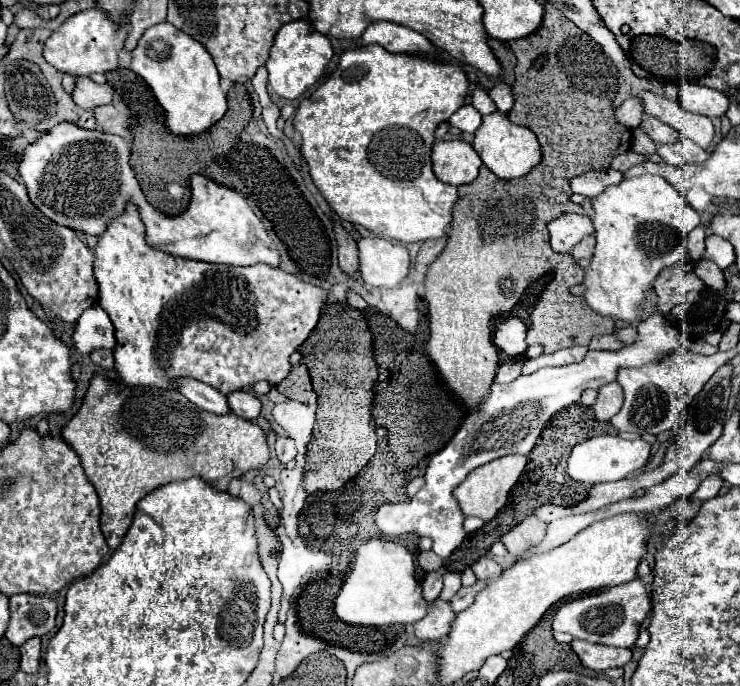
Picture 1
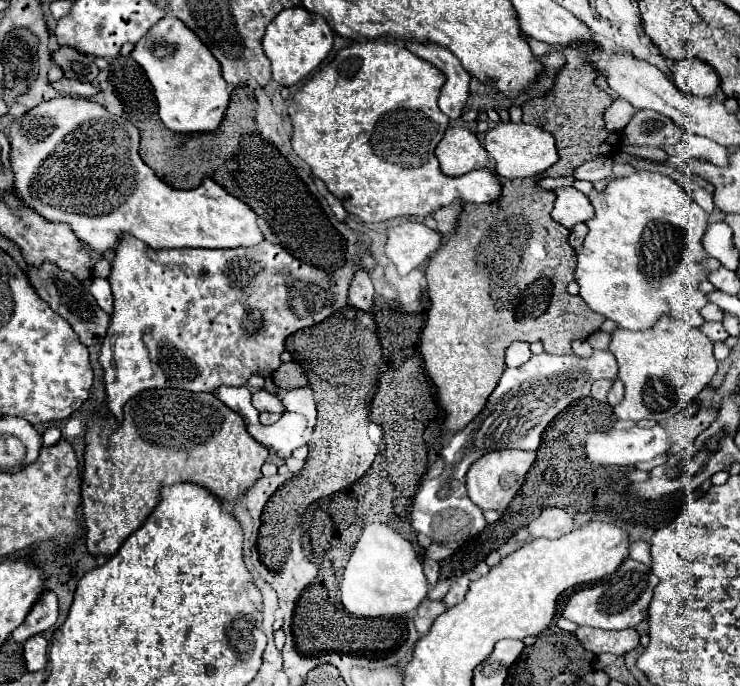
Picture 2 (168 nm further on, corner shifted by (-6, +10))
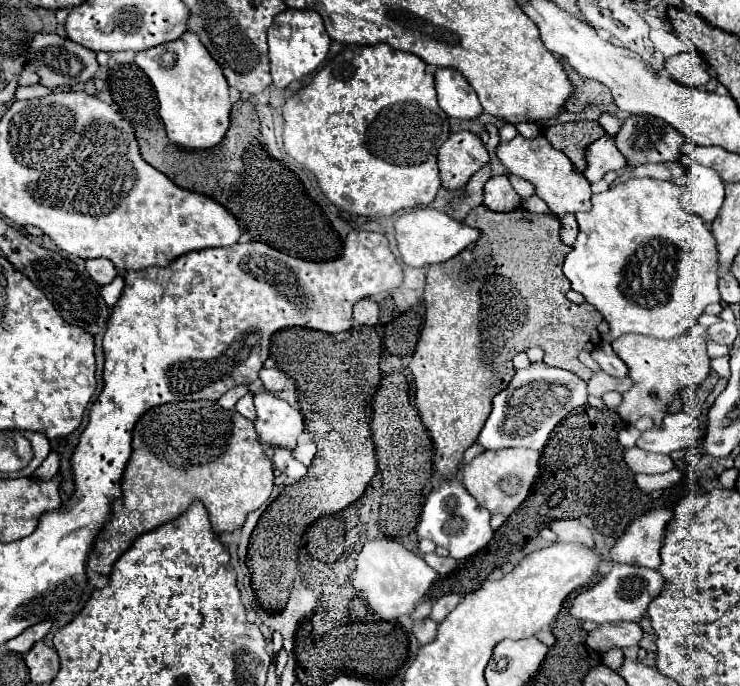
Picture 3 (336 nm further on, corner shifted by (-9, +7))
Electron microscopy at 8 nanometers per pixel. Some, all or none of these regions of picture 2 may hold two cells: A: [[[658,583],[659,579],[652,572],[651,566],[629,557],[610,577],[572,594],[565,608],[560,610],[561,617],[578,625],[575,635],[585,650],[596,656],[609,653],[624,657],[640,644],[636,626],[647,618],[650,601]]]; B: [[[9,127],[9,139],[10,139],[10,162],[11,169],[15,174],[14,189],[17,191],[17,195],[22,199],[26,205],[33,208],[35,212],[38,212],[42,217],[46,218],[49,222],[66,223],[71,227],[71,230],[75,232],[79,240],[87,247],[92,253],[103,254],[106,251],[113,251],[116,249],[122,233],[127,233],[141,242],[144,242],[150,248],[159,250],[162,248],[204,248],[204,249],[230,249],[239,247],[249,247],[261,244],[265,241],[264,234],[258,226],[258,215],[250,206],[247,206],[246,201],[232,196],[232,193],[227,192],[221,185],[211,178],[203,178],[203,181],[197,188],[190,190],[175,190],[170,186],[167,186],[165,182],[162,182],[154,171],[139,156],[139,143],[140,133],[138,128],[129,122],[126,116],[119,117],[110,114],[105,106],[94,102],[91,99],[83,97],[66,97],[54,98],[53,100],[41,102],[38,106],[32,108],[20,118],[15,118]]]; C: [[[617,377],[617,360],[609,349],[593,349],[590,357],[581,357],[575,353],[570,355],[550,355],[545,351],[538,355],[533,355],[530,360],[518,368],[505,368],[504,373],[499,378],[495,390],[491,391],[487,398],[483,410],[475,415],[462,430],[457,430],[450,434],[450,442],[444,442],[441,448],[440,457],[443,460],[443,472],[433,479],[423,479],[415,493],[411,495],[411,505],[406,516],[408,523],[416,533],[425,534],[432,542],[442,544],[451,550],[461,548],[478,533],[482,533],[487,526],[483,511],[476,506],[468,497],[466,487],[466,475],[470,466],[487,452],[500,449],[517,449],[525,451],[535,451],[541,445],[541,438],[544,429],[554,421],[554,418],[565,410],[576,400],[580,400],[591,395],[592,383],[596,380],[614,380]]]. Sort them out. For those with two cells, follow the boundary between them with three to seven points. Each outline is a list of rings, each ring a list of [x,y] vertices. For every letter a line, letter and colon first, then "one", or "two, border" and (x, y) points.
A: two, border (579, 627), (586, 625), (608, 630), (629, 627), (635, 629)
B: one
C: one

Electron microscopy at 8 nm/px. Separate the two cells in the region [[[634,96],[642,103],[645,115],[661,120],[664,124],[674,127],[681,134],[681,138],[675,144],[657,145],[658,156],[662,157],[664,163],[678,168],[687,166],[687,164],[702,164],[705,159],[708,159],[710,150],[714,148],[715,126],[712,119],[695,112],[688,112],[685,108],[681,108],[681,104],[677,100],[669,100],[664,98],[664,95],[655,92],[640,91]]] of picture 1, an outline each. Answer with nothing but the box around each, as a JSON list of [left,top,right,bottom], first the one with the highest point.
[[634,91,715,151],[657,137,710,167]]

